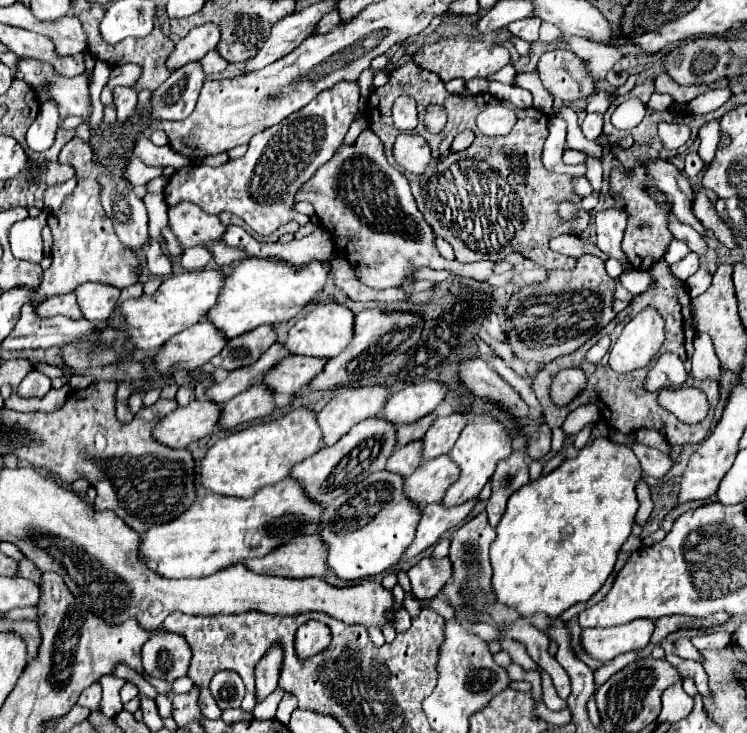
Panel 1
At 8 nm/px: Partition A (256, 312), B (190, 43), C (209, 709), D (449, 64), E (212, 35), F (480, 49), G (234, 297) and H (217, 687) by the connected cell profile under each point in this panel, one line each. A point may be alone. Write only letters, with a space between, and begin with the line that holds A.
A G
B E
C
D F
H

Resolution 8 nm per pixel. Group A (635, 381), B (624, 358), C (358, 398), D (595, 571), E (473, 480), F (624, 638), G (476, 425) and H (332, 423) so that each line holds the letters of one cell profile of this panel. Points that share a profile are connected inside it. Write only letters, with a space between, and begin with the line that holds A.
A
B
C H
D
E G
F

